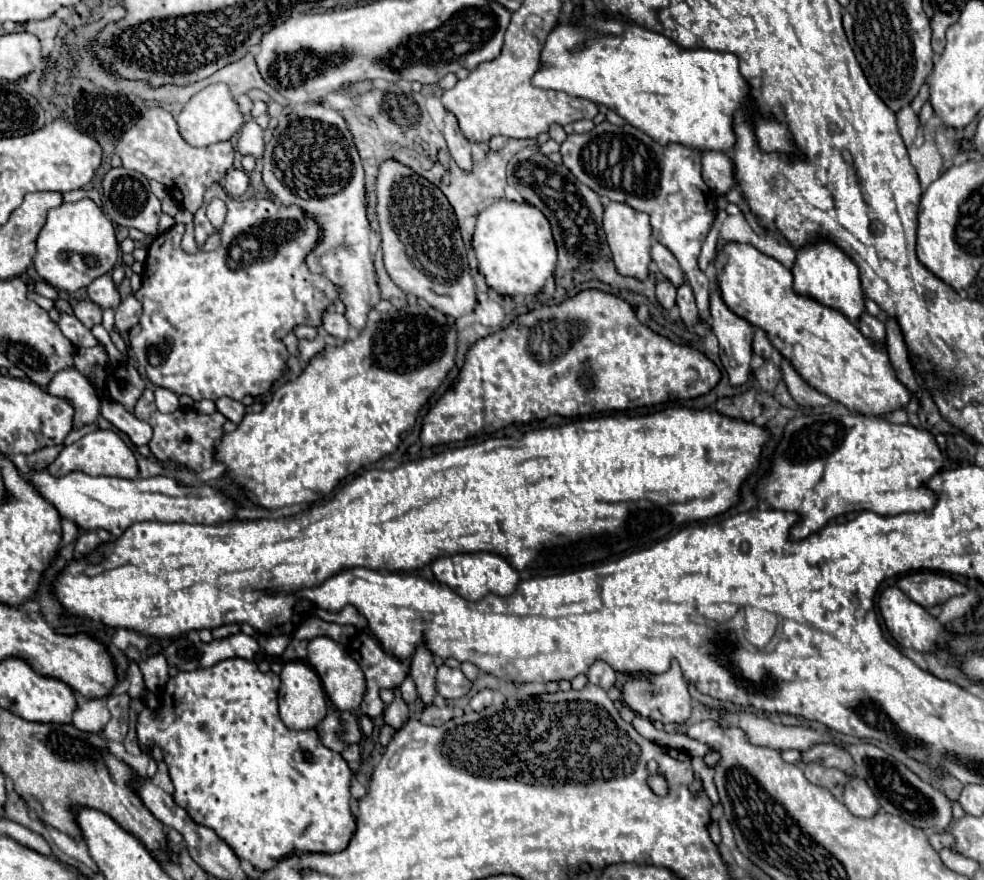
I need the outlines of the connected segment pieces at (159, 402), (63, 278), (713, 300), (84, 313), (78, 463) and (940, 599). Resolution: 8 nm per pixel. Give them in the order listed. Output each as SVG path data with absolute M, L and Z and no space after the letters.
M156 387L154 397L156 397L156 407L158 407L162 413L172 413L180 407L180 405L178 405L178 395L172 393L170 389Z
M92 199L62 203L60 207L48 211L48 219L38 235L34 255L36 273L48 285L68 293L78 291L82 287L88 287L100 275L112 271L116 259L118 259L118 241L114 237L114 227Z
M718 287L710 293L710 315L712 315L712 331L720 343L720 359L730 375L730 383L734 387L744 385L750 375L750 359L752 359L752 325L732 313L720 297Z
M84 299L84 301L78 301L78 305L74 307L74 315L80 319L80 323L88 329L94 327L94 323L98 325L102 321L102 309L98 305L94 305L92 301Z
M98 429L94 433L88 433L82 439L78 439L76 443L64 447L62 453L56 457L56 461L48 465L48 471L56 477L62 477L70 471L82 471L82 473L92 475L92 477L112 475L112 477L124 477L124 479L136 479L140 475L132 449L120 439L118 433L102 431L102 429Z
M916 571L901 576L897 586L918 605L930 609L934 605L946 603L954 595L964 595L966 585L954 581L948 575L934 571Z

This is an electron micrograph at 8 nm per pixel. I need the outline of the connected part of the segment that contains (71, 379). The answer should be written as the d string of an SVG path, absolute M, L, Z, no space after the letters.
M76 367L58 371L48 385L48 393L68 399L68 403L76 411L74 427L96 423L100 413L100 401L96 389L92 381L86 375L82 375Z

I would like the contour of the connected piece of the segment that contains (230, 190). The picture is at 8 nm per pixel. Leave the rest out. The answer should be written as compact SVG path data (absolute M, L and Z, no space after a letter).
M230 169L222 181L222 187L230 197L242 197L248 191L248 175L242 169Z

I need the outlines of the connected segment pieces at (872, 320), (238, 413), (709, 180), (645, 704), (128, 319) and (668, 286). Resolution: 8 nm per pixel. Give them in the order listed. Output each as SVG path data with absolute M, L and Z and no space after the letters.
M862 313L860 319L856 321L856 327L858 327L868 339L884 343L886 331L884 331L884 323L882 323L878 317L872 317L870 313Z
M220 397L220 399L216 401L216 409L218 409L226 419L230 419L230 421L234 421L234 423L240 423L242 417L244 417L244 411L246 411L246 407L244 407L240 401L234 401L234 399L230 399L230 397Z
M718 151L702 153L702 177L706 185L718 195L726 195L730 189L738 187L734 161L728 153Z
M676 661L662 675L632 675L632 677L628 677L622 693L624 693L622 701L632 711L636 711L638 715L642 715L650 721L662 721L664 725L670 725L670 723L682 725L688 721L688 717L692 713L692 699L688 693L688 685L686 685Z
M128 295L116 309L116 329L120 333L130 331L140 321L140 315L142 315L142 303L134 295Z
M662 279L656 283L656 297L664 309L672 309L672 305L676 301L676 287L670 281Z

